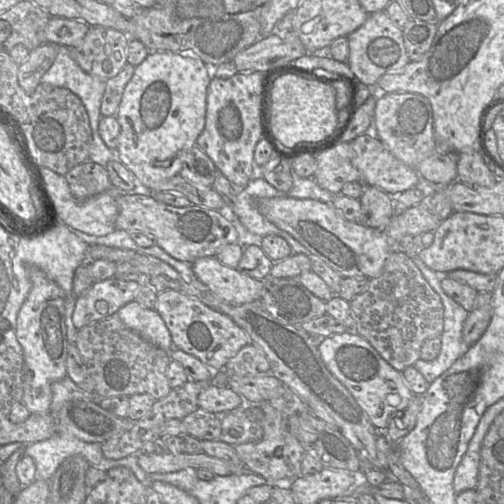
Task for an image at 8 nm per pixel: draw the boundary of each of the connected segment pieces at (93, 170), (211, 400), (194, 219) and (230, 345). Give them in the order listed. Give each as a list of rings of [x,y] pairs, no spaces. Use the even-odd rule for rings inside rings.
[[[90,160],[73,167],[64,176],[72,195],[79,200],[102,193],[112,186],[106,167]]]
[[[208,383],[198,396],[198,406],[217,415],[240,409],[244,403],[244,399],[230,387],[217,387],[211,383]]]
[[[140,187],[129,194],[117,195],[115,200],[118,207],[116,230],[142,232],[179,261],[193,263],[201,257],[215,256],[218,248],[238,240],[238,233],[232,223],[214,209],[194,204],[186,207],[167,205],[155,200],[150,195],[150,189]]]
[[[168,288],[158,293],[155,310],[170,332],[173,347],[198,358],[212,371],[224,370],[226,363],[251,342],[248,334],[229,316],[176,290]]]

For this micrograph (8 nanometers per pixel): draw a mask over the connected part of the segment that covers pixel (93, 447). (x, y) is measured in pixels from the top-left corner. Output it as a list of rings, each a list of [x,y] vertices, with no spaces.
[[[54,434],[49,439],[25,445],[25,454],[30,456],[36,465],[36,478],[50,480],[59,465],[68,457],[80,455],[90,466],[108,471],[111,468],[123,466],[130,469],[136,478],[143,484],[149,484],[148,474],[139,466],[138,455],[132,454],[121,459],[108,459],[104,457],[101,449],[102,443],[90,443],[79,440],[70,435]]]

